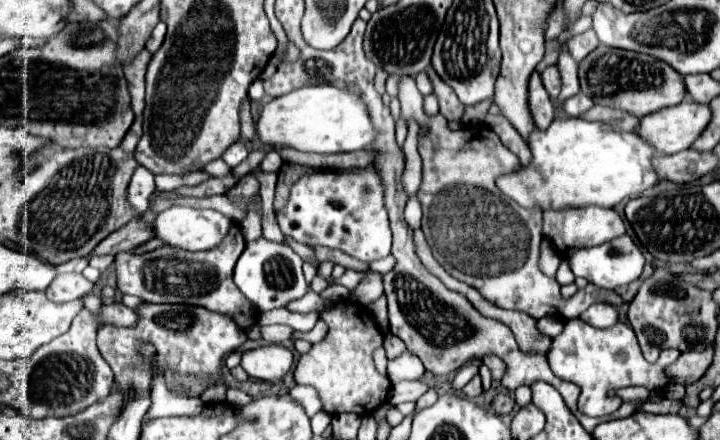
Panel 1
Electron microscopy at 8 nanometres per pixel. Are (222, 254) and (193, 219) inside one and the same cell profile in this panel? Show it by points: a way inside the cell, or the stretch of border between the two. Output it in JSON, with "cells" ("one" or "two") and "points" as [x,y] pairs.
{"cells":"two","points":[[163,245],[189,251],[211,250],[226,236],[233,221]]}

